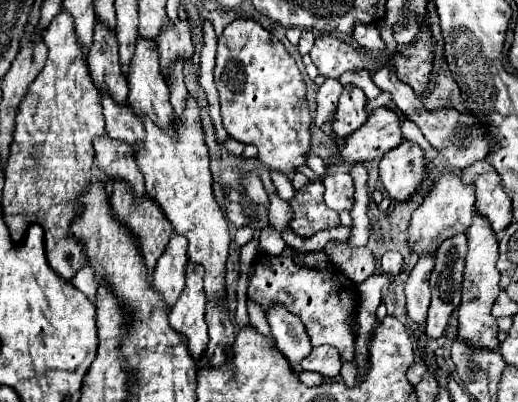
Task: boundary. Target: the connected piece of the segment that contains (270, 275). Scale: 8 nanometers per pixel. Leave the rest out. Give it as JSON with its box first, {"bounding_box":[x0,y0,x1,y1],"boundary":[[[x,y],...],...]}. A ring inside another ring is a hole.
{"bounding_box":[249,247,357,363],"boundary":[[[285,247],[279,255],[257,255],[259,261],[255,261],[255,271],[249,281],[249,299],[257,301],[265,313],[275,305],[287,307],[291,313],[301,317],[313,347],[327,343],[337,347],[343,363],[355,361],[355,333],[351,329],[351,317],[357,311],[357,285],[335,267],[313,269],[299,265],[293,261],[293,253],[295,251],[291,247]]]}

